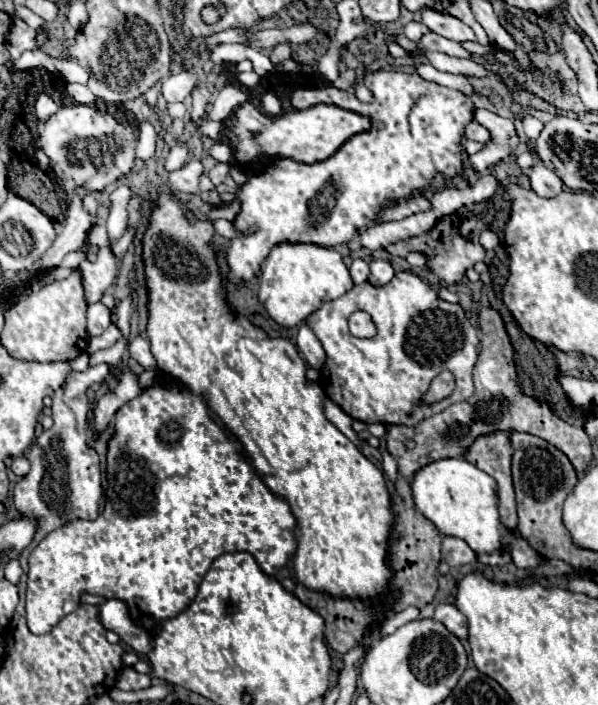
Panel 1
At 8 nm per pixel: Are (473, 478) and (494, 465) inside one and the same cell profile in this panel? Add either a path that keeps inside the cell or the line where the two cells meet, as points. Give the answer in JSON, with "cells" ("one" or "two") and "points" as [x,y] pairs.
{"cells":"two","points":[[464,457],[470,464],[479,468],[482,472],[486,472],[497,482],[500,520],[510,532],[516,531]]}

